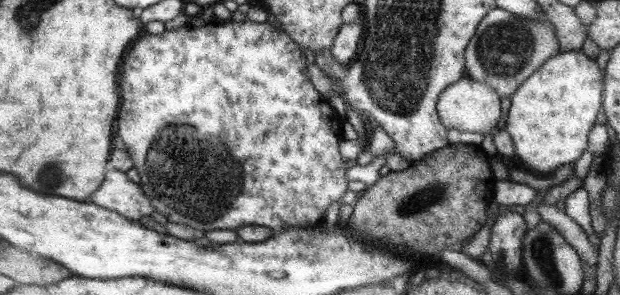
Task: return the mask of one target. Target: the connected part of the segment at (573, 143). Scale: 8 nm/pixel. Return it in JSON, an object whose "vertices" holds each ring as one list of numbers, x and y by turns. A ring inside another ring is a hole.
{"vertices":[[567,50,560,52,557,56,551,57,547,63,543,64,532,76,529,76,520,88,510,96,511,106,509,109,505,129,509,132,512,140,515,142,516,157,518,166,523,170,533,173,537,176,549,176,549,171,555,171,555,169,567,168,567,163,573,163,575,160,579,160,584,155,587,149,587,135,591,131,591,127,597,123,597,115,601,111,602,97,604,90,604,75,603,71,599,69,597,60,588,57,582,50]]}

